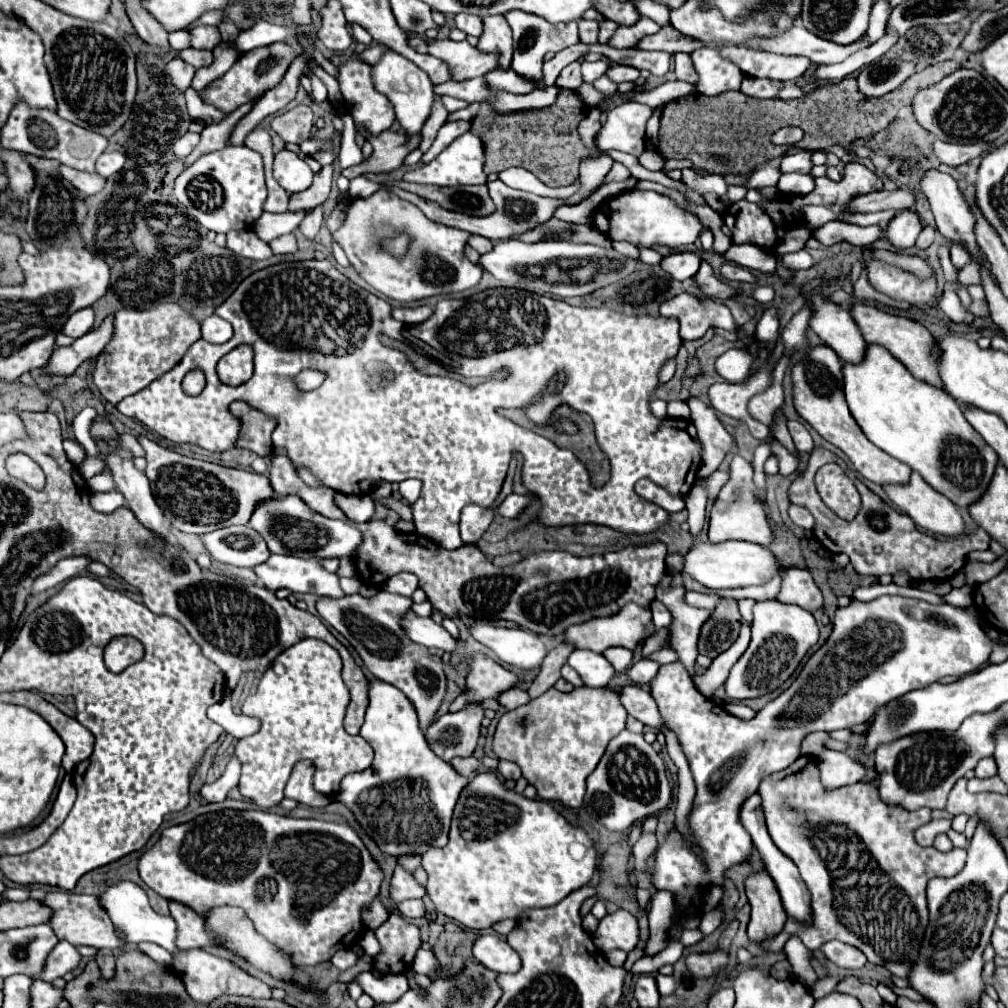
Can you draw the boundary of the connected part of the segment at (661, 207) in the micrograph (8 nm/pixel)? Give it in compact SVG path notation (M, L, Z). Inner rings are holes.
M639 190L623 192L617 198L611 198L607 204L603 204L603 210L595 214L593 224L601 232L605 232L611 240L627 240L631 244L643 244L643 246L665 244L671 248L681 248L681 246L693 244L695 238L703 230L701 220L693 212L683 210L667 194L639 192Z

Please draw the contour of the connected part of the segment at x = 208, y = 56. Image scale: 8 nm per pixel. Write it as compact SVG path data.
M187 48L187 50L181 50L181 52L179 52L179 58L185 60L187 64L195 66L195 68L203 68L203 66L211 66L211 62L213 62L213 52Z

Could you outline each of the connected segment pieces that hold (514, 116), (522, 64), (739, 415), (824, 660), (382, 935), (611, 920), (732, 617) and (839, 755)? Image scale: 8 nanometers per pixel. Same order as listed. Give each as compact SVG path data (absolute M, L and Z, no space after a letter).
M561 90L557 102L549 108L497 114L491 104L481 104L471 122L471 134L479 136L485 148L485 174L499 174L505 168L525 168L547 186L569 186L579 178L579 164L589 156L587 146L577 134L579 122L585 118L587 106L571 92Z
M511 10L509 14L505 14L505 20L513 30L513 62L511 62L513 72L519 74L521 78L533 82L541 90L547 88L545 82L543 82L543 74L541 74L543 56L547 52L559 52L559 50L565 50L565 48L577 44L579 42L577 22L551 24L551 22L545 22L545 20L537 18L535 14L521 14L519 10Z
M771 360L747 384L713 384L709 388L709 400L717 412L727 414L735 420L743 420L749 426L753 438L767 440L771 436L769 428L765 428L761 422L749 416L747 402L757 392L765 390L769 384L771 384Z
M881 596L871 602L851 600L847 608L839 608L835 612L831 622L831 636L807 660L795 682L775 700L771 700L763 710L759 710L757 716L749 722L731 716L721 706L705 698L695 688L687 670L683 670L683 666L677 662L661 666L657 678L651 682L651 696L655 698L661 716L667 718L667 726L677 734L697 786L693 808L687 816L691 838L685 838L677 828L669 830L665 842L657 848L655 872L651 878L657 890L669 890L675 896L677 914L699 916L703 912L705 892L711 886L723 886L725 870L741 864L751 854L751 836L745 832L739 820L741 804L757 792L765 776L785 770L799 758L799 746L807 734L819 730L831 732L841 728L853 728L857 724L871 722L877 708L885 706L891 700L897 700L911 690L927 688L929 684L945 676L961 678L975 672L981 664L989 660L993 648L993 642L985 636L981 628L979 616L969 608L955 608L951 604L929 604L923 600L901 596Z
M391 914L387 922L383 922L375 930L383 952L375 958L373 970L383 974L403 974L411 968L411 962L421 946L419 928L407 922L399 914Z
M617 910L599 922L592 936L593 943L601 952L615 948L631 952L639 942L639 924L631 912Z
M727 598L719 600L711 618L701 626L699 644L697 644L699 654L717 658L737 640L741 624L743 620L737 608L737 600L727 600Z
M823 750L819 756L815 756L815 762L819 766L821 784L827 790L855 784L855 782L863 780L863 774L865 774L865 768L859 762L851 760L843 752L835 752L835 750Z

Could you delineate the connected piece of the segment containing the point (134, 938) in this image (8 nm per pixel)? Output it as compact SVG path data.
M117 882L113 886L109 886L101 896L97 896L99 906L107 912L107 916L111 918L117 936L125 942L125 944L139 944L139 942L153 942L163 946L169 952L177 952L179 948L175 946L175 934L177 934L177 924L171 916L161 916L157 912L151 910L149 900L145 896L145 892L133 884L133 882Z

